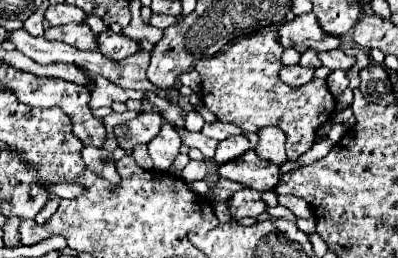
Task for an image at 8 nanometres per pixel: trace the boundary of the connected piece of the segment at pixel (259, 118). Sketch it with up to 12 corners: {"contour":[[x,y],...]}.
{"contour":[[276,32],[198,60],[202,100],[248,132],[278,126],[288,160],[336,102],[326,80],[284,86]]}

